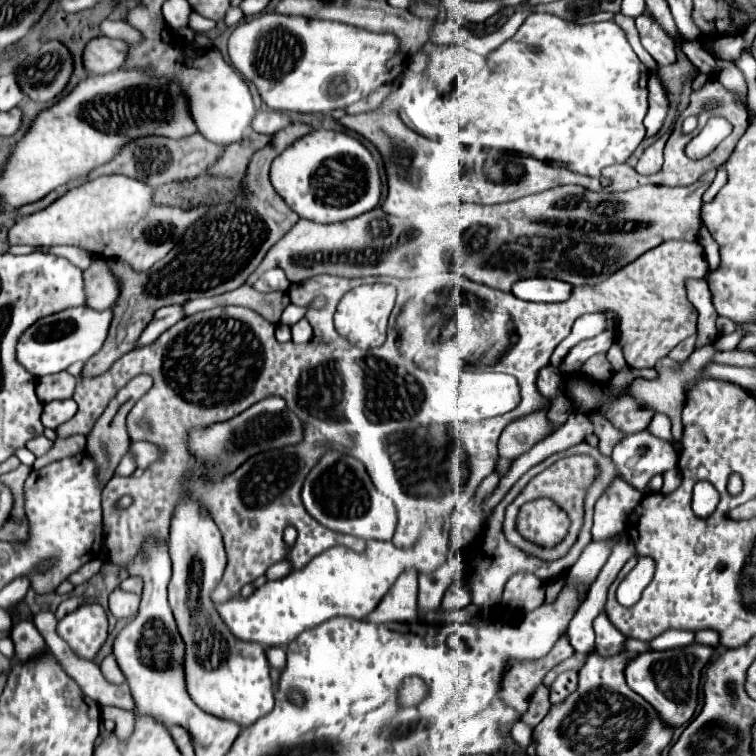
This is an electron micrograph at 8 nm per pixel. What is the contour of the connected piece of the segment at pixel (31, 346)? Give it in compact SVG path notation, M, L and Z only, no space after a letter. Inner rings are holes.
M80 306L46 316L42 318L42 322L34 324L30 330L26 330L26 334L22 334L22 342L18 342L18 360L38 378L62 372L74 362L86 364L96 352L102 350L110 330L110 322L112 308L100 312L88 306Z

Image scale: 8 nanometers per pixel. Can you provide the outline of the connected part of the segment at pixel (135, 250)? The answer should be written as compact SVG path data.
M122 174L100 176L82 186L68 190L48 208L16 220L8 232L10 244L30 246L78 246L100 258L122 260L136 272L146 272L164 258L184 232L200 220L210 206L182 210L154 202L154 188L142 180Z

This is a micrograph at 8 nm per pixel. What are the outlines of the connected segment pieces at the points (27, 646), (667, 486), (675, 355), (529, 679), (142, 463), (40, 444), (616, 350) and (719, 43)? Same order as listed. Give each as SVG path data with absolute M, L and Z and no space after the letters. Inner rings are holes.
M20 620L12 626L10 638L16 646L16 658L18 662L26 662L26 658L34 658L34 654L46 650L46 642L42 634L38 634L38 628L30 620Z
M674 468L674 470L670 470L670 472L664 474L664 486L662 486L662 492L672 492L672 490L678 488L678 484L680 484L680 474L678 474L678 470Z
M696 334L688 337L680 344L678 344L674 349L670 351L670 354L668 354L667 357L678 361L687 359L694 352L695 342Z
M564 634L544 658L526 660L526 662L518 660L518 664L514 664L510 672L504 674L498 698L522 716L526 712L530 694L542 684L546 672L550 672L554 666L558 666L566 658L570 658L568 634Z
M134 442L132 450L136 454L138 468L142 468L142 470L146 470L146 466L150 466L162 458L162 450L152 442Z
M42 434L42 436L32 438L32 440L26 444L26 448L28 448L28 450L32 450L36 456L46 454L46 452L50 450L50 446L52 446L52 440L48 440L44 434Z
M618 344L612 345L612 348L610 348L610 350L608 351L606 358L615 372L627 366L622 349L620 348L620 346L618 346Z
M722 36L722 38L716 40L714 48L716 48L716 54L722 60L726 60L726 58L728 60L738 60L740 54L742 54L742 50L746 48L746 44L744 44L742 36Z

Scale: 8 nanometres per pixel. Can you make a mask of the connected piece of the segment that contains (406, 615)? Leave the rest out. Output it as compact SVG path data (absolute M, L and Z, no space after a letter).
M406 572L382 598L368 622L414 622L417 620L418 574Z

